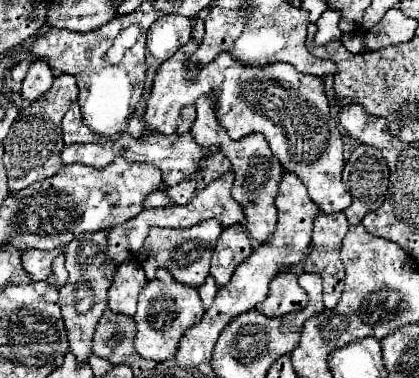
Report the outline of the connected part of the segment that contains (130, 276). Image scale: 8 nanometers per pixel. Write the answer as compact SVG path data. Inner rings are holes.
M137 261L119 265L113 285L109 287L109 309L113 313L135 315L137 297L145 285L147 285L147 279Z

